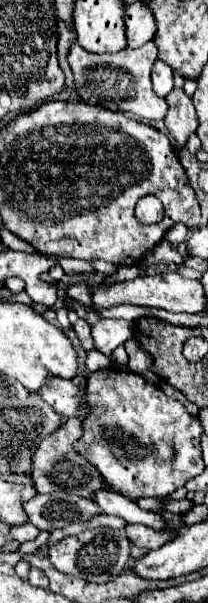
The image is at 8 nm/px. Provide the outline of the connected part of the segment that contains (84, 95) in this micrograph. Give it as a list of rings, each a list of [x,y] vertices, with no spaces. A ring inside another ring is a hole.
[[[73,41],[69,47],[69,55],[67,55],[69,67],[71,67],[73,77],[75,77],[75,93],[77,93],[79,101],[83,101],[87,105],[101,105],[101,107],[113,109],[113,111],[131,111],[133,115],[143,117],[143,119],[163,119],[167,113],[167,103],[163,97],[157,97],[151,89],[151,67],[153,67],[155,59],[157,59],[157,47],[153,41],[147,41],[139,49],[127,47],[119,53],[111,53],[111,55],[89,53],[83,47],[79,47],[77,41]]]

